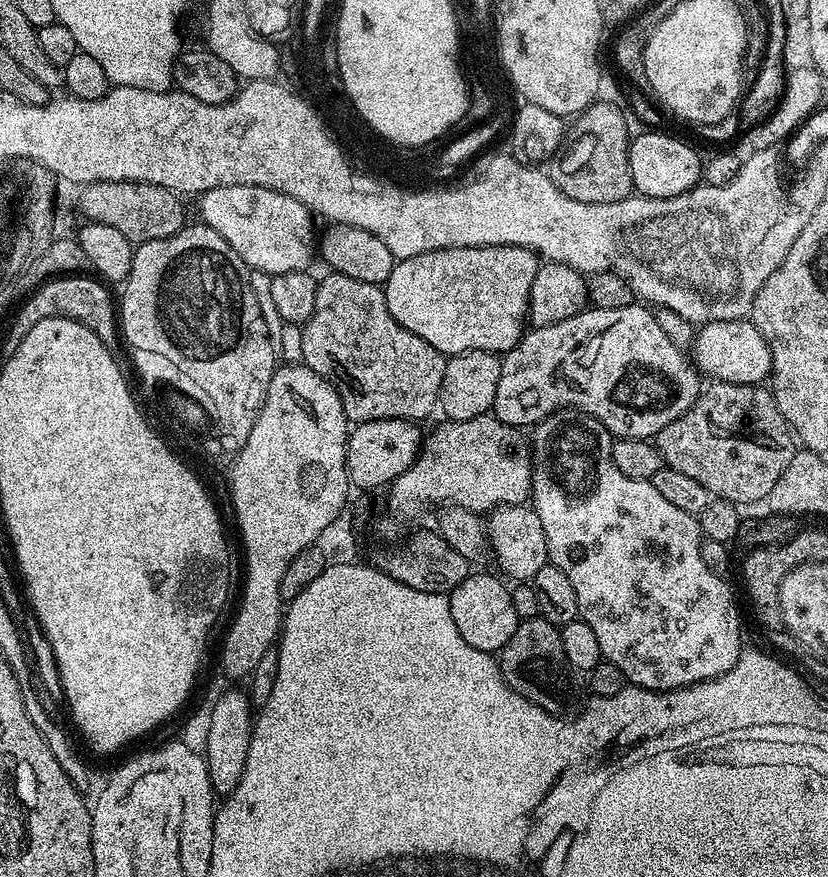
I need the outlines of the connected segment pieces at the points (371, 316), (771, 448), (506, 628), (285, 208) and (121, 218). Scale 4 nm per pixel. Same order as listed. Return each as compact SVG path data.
M341 272L328 274L316 286L314 314L302 325L300 352L303 363L334 386L338 398L342 398L342 410L349 421L365 424L371 420L410 420L424 422L424 419L438 408L444 353L434 350L430 342L422 342L418 334L410 334L395 320L386 306L383 287L370 282L358 282Z
M719 382L705 387L700 398L682 418L674 418L670 426L666 426L654 437L656 449L662 454L665 465L675 471L681 471L687 477L700 483L713 497L729 500L737 506L762 502L770 490L774 490L774 482L782 476L782 470L790 466L790 458L794 451L794 436L787 422L782 418L778 406L774 402L771 391L758 384L721 384Z
M473 571L453 592L447 593L450 618L454 618L458 634L462 634L462 638L467 644L474 646L474 650L489 654L499 653L506 642L510 642L510 634L514 634L518 623L509 585L504 585L505 581L499 575L496 576L491 576L488 572Z
M218 186L199 193L199 219L222 234L249 270L257 268L271 278L287 272L302 272L318 252L318 232L312 229L314 214L298 198L262 186Z
M133 180L94 182L83 185L81 192L84 193L80 196L80 208L84 211L85 221L114 226L114 230L122 230L125 238L136 244L144 244L147 240L158 238L170 238L186 224L184 204L180 201L183 199L162 186Z

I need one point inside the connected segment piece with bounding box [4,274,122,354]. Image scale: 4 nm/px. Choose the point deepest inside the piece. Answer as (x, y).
(77, 297)

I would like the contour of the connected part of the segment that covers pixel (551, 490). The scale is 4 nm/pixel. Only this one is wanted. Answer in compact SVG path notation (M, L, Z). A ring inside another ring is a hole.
M562 408L531 432L530 506L542 521L549 561L570 578L578 594L579 619L594 630L601 657L618 666L629 685L655 692L726 674L742 651L740 608L727 579L715 576L702 562L699 519L662 498L651 480L626 478L612 460L614 437L596 417Z

